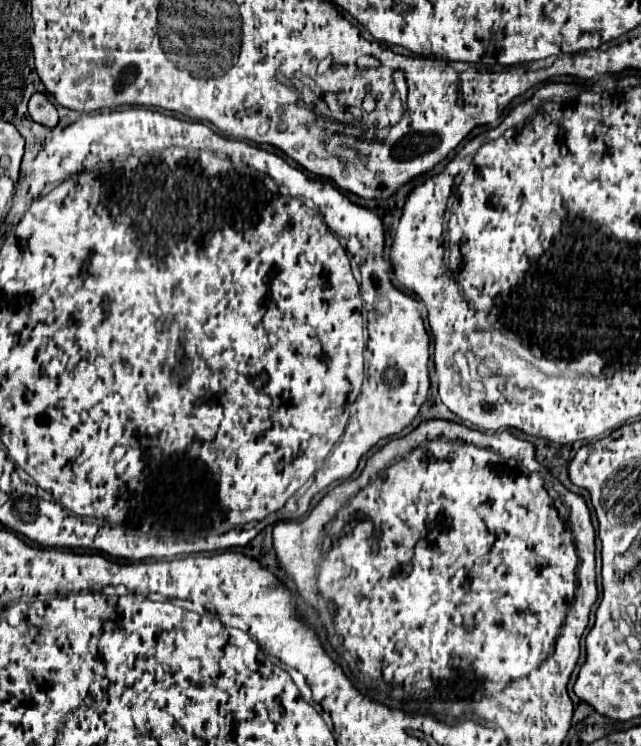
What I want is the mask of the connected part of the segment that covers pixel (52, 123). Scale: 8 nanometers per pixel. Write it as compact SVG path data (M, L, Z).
M34 93L30 103L28 103L28 113L32 117L32 121L44 125L44 127L56 127L58 125L58 111L56 107L46 99L46 95L42 93Z

